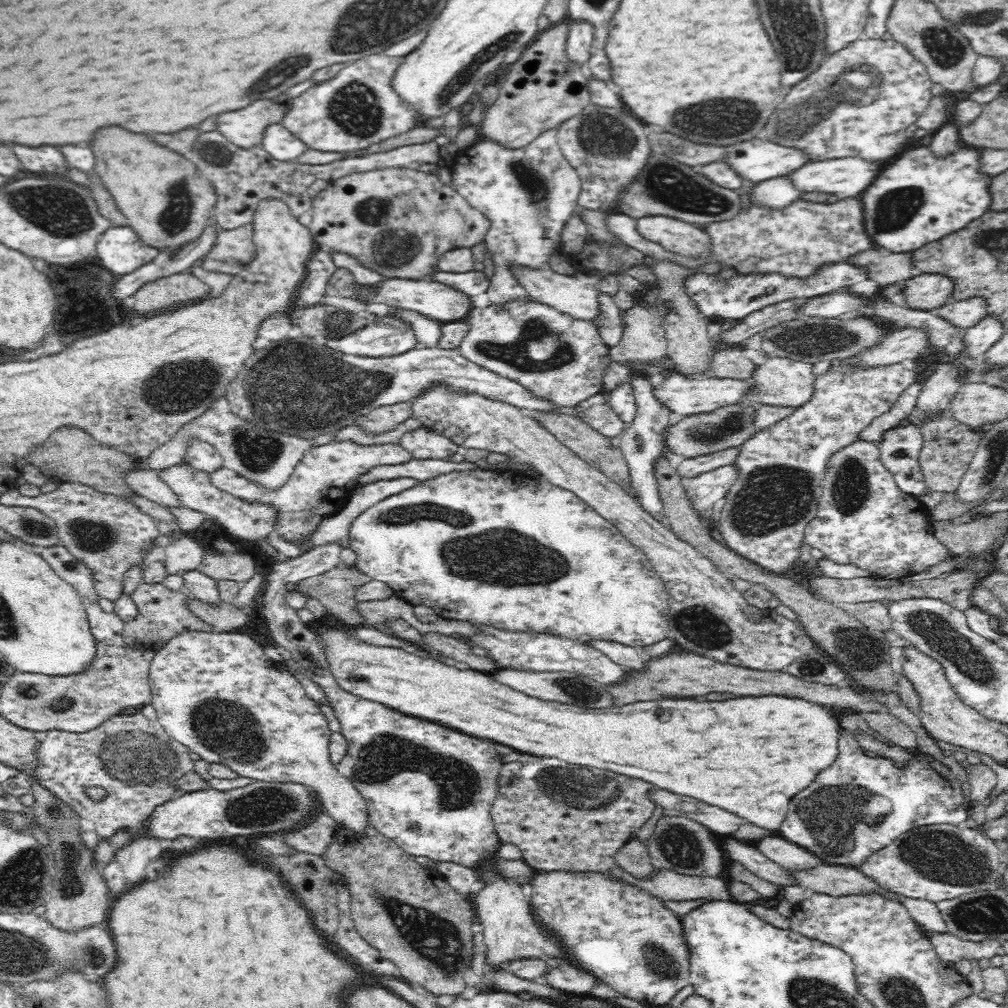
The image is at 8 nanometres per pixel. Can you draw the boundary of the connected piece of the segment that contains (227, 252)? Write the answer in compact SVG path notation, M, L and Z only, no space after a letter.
M249 223L233 230L222 229L210 253L199 262L199 265L210 272L240 275L250 268L256 256L253 223Z

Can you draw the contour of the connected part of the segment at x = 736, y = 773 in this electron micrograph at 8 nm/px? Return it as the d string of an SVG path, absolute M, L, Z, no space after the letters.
M342 630L320 632L326 646L327 666L344 691L361 699L380 702L408 716L432 720L464 735L492 740L510 746L526 755L557 758L585 767L609 770L656 784L674 794L698 798L709 806L718 806L747 822L769 831L779 831L788 816L793 796L802 792L820 768L836 760L840 722L830 708L786 696L744 696L722 702L698 700L654 700L620 708L581 708L555 701L524 696L486 674L458 670L430 658L418 658L399 647L370 646Z

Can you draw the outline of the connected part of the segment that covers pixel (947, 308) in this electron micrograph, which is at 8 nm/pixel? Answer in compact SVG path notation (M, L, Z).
M972 297L963 301L951 300L944 306L934 309L932 312L937 317L965 331L968 328L978 326L978 323L987 315L986 304L986 299L982 297Z

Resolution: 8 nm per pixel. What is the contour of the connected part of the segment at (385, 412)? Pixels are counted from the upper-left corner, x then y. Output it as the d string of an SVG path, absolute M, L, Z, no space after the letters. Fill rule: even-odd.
M408 401L373 408L368 414L357 418L353 424L370 435L385 433L394 430L406 419L414 417L412 405L412 401Z

